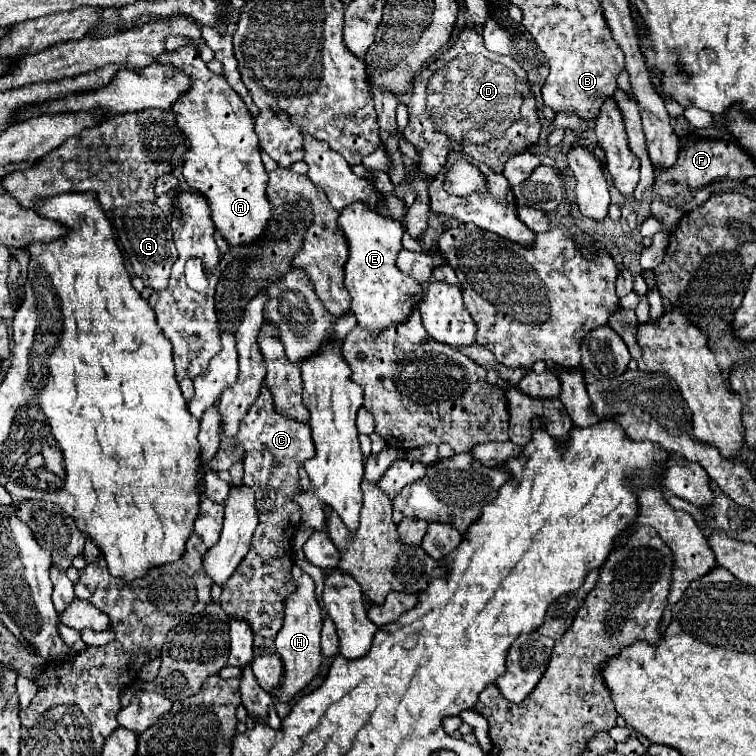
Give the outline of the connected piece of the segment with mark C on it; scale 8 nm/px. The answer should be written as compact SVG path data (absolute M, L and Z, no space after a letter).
M262 387L256 403L250 407L248 415L240 423L236 441L244 447L244 483L260 485L256 487L256 509L258 527L252 537L252 549L236 569L236 575L228 579L222 587L222 609L236 619L246 619L254 633L264 637L274 637L284 619L282 601L292 591L294 581L290 577L292 567L292 537L300 527L300 507L290 499L300 491L298 469L300 465L314 457L314 443L306 423L288 419L274 407L272 393Z

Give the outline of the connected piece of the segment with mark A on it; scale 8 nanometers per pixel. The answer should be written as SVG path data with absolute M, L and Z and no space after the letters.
M196 45L164 51L156 63L172 65L190 77L188 91L170 107L176 115L176 125L188 139L182 173L192 191L202 193L212 209L212 221L230 245L242 245L258 239L272 215L266 199L268 173L260 159L254 121L244 101L228 87L224 75L212 73L200 57Z

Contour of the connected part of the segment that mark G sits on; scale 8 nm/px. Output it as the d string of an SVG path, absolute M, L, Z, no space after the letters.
M130 203L114 211L114 227L118 231L118 239L126 251L126 257L132 265L134 275L142 277L146 287L164 289L170 279L170 269L178 257L172 231L166 215L156 203Z

